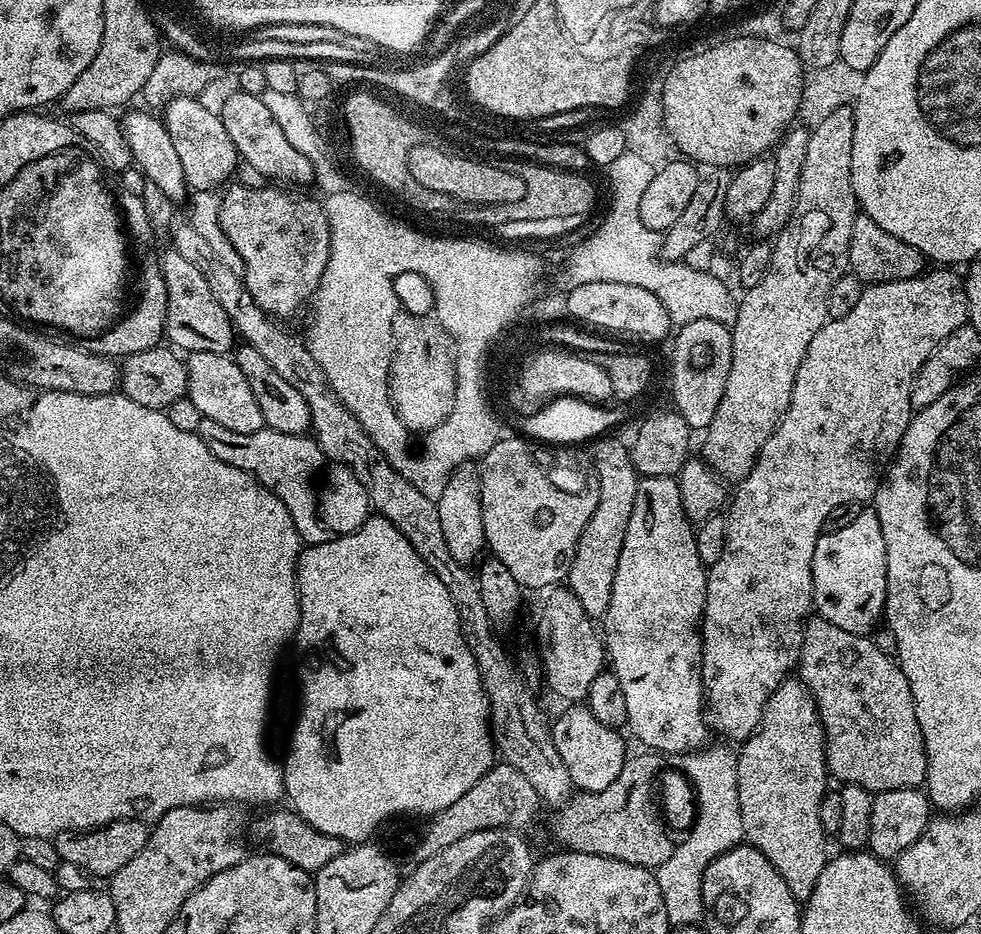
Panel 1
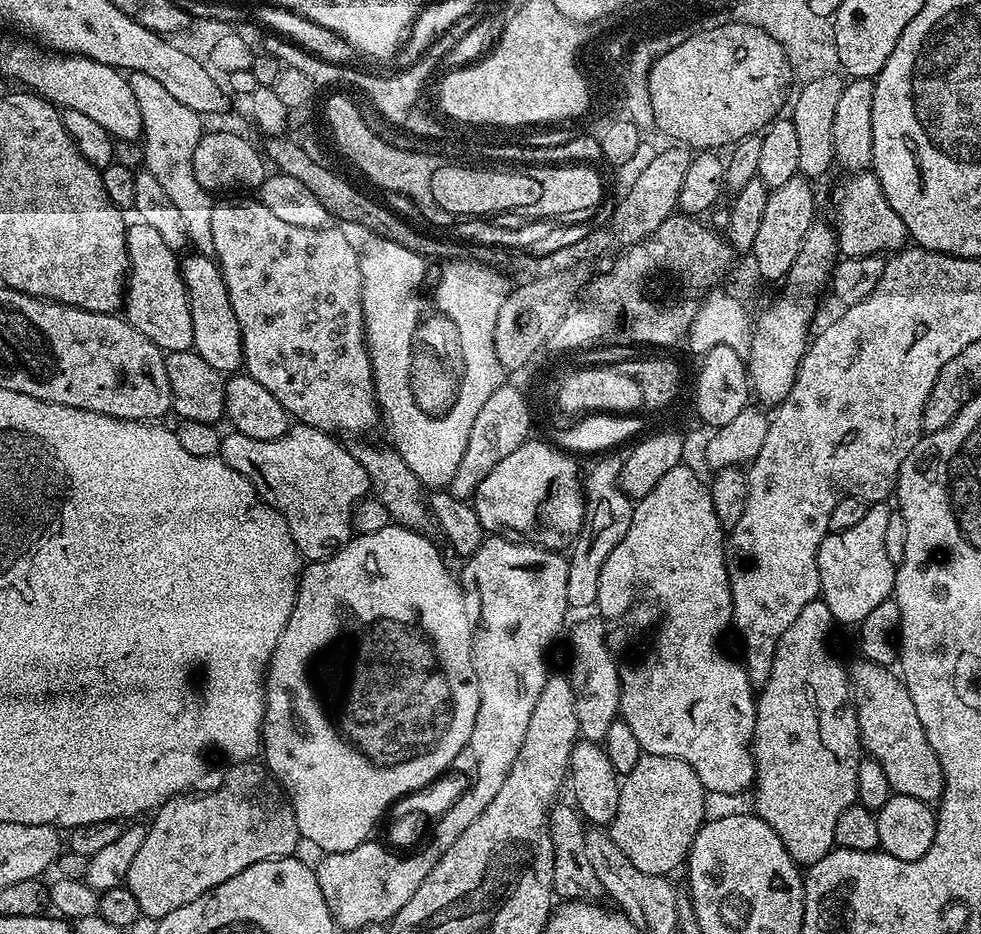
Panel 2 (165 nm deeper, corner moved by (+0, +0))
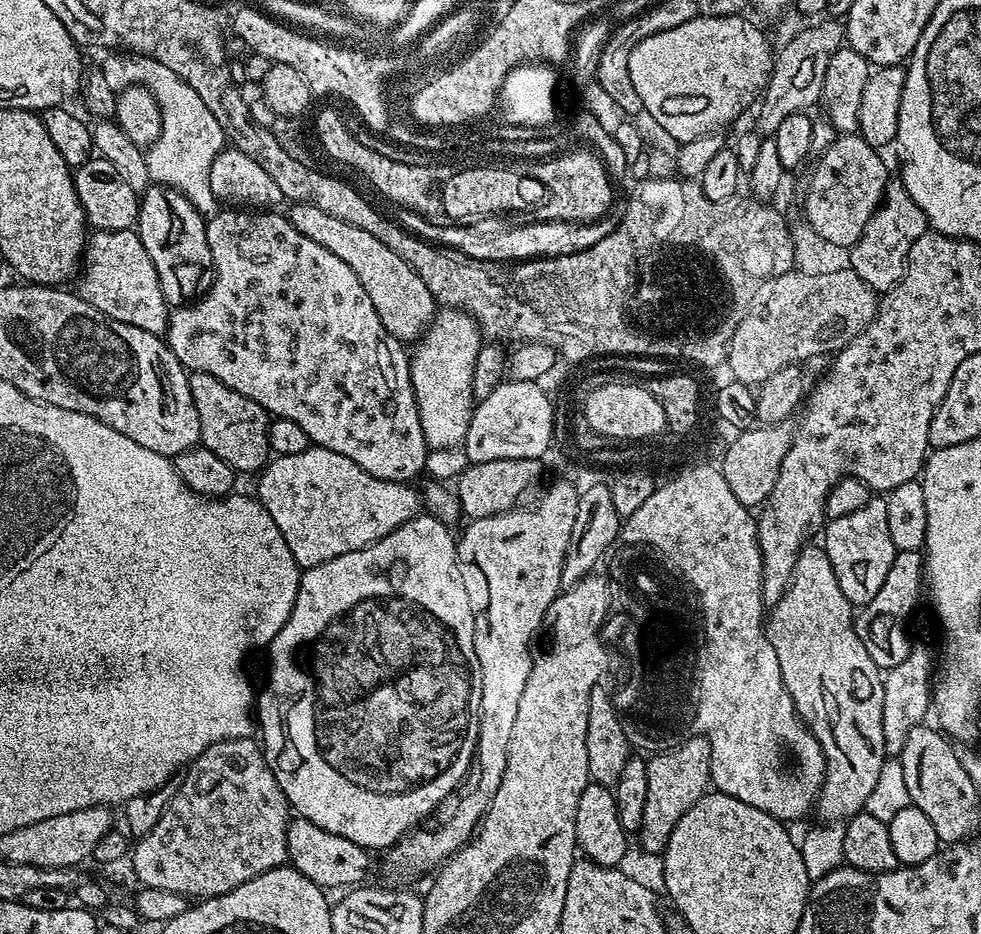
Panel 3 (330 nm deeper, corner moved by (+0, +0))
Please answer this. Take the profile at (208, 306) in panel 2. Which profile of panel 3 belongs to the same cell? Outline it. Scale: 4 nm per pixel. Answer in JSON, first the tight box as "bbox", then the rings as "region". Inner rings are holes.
{"bbox":[134,183,214,306],"region":[[[149,183],[142,193],[140,214],[134,225],[142,238],[142,246],[146,246],[146,254],[150,254],[150,262],[154,262],[154,270],[158,270],[158,282],[162,286],[162,294],[170,306],[189,303],[210,290],[214,273],[212,270],[212,255],[210,242],[206,238],[208,229],[205,217],[190,206],[190,202],[178,190],[167,188],[164,184]]]}

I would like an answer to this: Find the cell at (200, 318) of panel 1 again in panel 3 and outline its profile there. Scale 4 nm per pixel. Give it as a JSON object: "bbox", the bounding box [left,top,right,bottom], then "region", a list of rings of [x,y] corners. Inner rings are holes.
{"bbox":[79,227,170,337],"region":[[[135,227],[93,231],[87,237],[79,282],[79,295],[90,302],[90,306],[102,310],[102,314],[155,336],[163,337],[167,333],[170,305],[162,294],[158,270],[154,270],[154,262],[150,262],[150,254],[146,254],[146,246],[142,246]]]}

